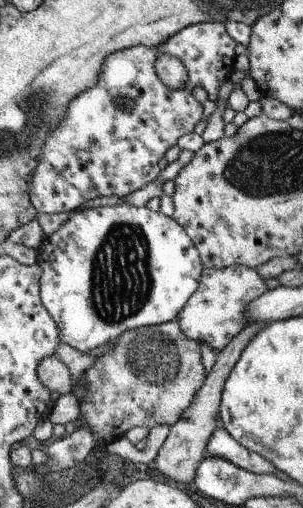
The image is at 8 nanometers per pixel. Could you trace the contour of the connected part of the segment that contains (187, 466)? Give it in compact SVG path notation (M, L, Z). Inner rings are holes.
M253 323L244 327L217 356L215 365L206 376L206 382L202 390L198 392L196 400L183 412L180 420L174 423L165 437L164 444L160 447L157 458L154 460L154 470L159 470L165 476L178 482L193 482L198 465L207 457L207 446L209 445L212 434L215 433L216 420L219 416L219 406L221 394L232 368L240 358L242 351L250 342L250 339L267 323Z

